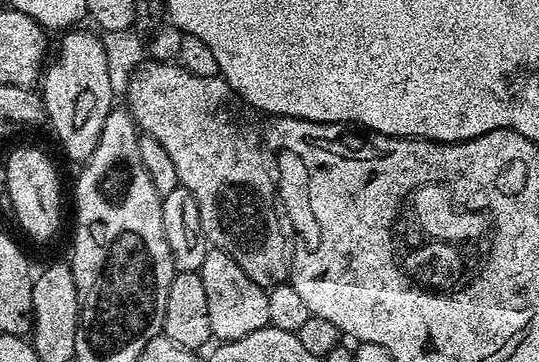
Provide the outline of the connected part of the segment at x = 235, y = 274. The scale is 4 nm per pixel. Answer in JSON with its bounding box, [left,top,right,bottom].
[198,249,268,342]

